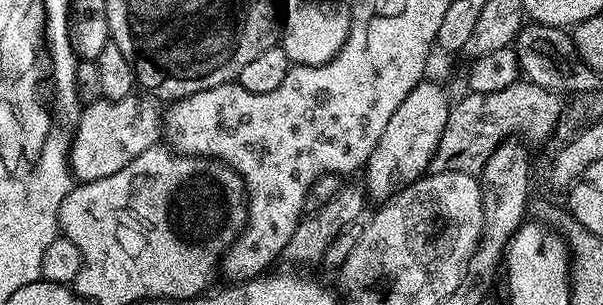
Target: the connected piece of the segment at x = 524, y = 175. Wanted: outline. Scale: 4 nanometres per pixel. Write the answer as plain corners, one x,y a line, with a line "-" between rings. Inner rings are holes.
520,140
503,142
486,160
480,180
480,201
484,203
484,230
480,233
480,242
468,262
470,282
480,286
501,265
508,242
516,230
525,221
529,213
530,195
528,189
532,186
532,166
528,163
529,147

